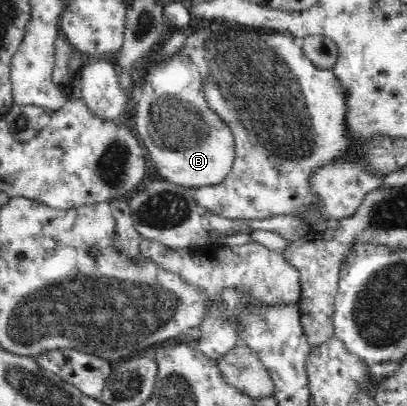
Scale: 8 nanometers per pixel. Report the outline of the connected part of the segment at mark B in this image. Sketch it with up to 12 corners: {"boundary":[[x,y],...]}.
{"boundary":[[177,53],[141,86],[135,129],[153,176],[225,181],[234,135]]}

